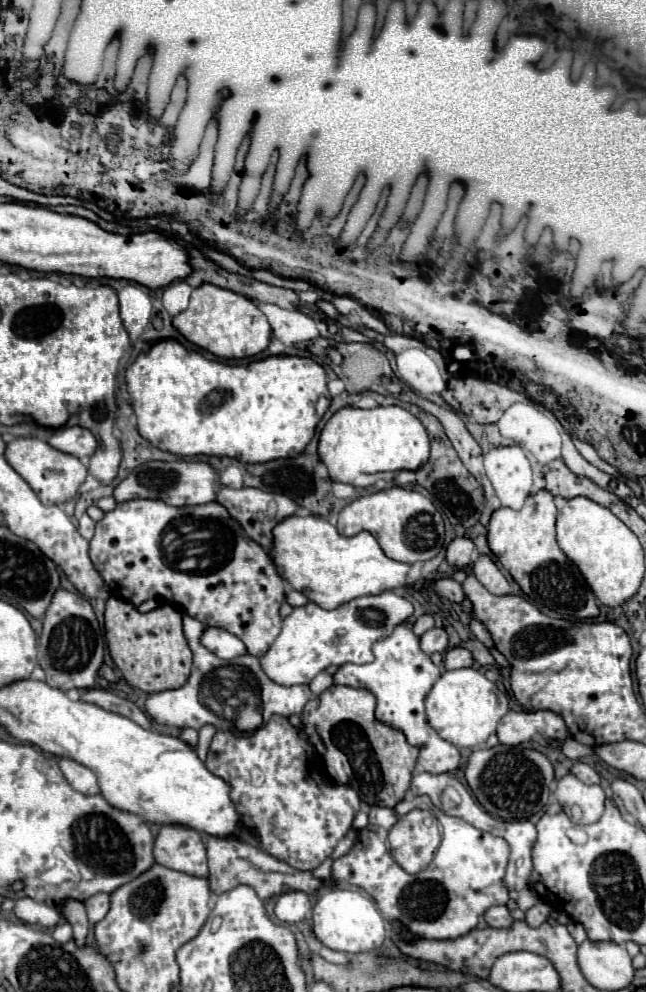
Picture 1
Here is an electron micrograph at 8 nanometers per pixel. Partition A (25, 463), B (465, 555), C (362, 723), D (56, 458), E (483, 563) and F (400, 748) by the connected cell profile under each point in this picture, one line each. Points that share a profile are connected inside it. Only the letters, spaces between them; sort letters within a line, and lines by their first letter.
A D
B
C F
E

